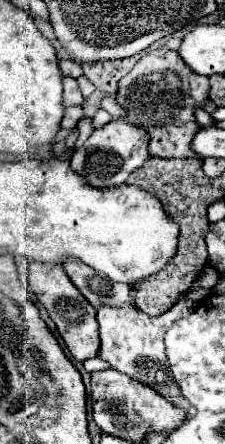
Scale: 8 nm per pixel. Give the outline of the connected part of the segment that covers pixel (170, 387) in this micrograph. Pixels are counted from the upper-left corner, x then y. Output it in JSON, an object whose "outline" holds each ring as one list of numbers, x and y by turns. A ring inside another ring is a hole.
{"outline":[[177,301,167,313,159,317,149,317,133,307,99,307,97,311,97,323,101,327,101,349,97,353,99,359,107,361,113,369,141,381,143,385,151,387,163,397,181,397,181,389,173,381,173,375,169,371,167,355,165,355,165,333,173,325,173,321,187,317,193,311,191,301]]}

